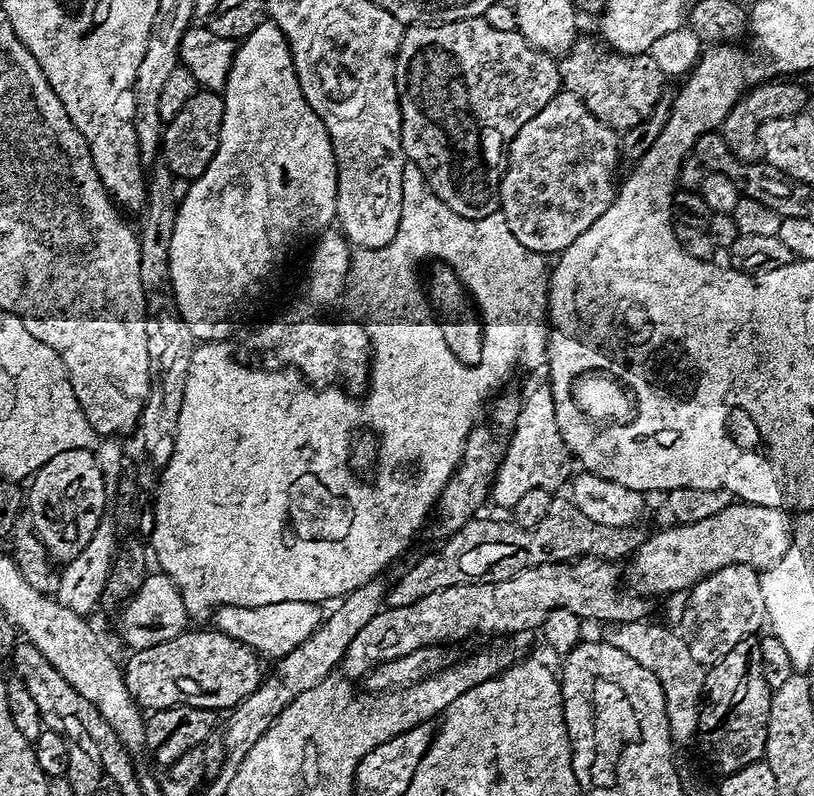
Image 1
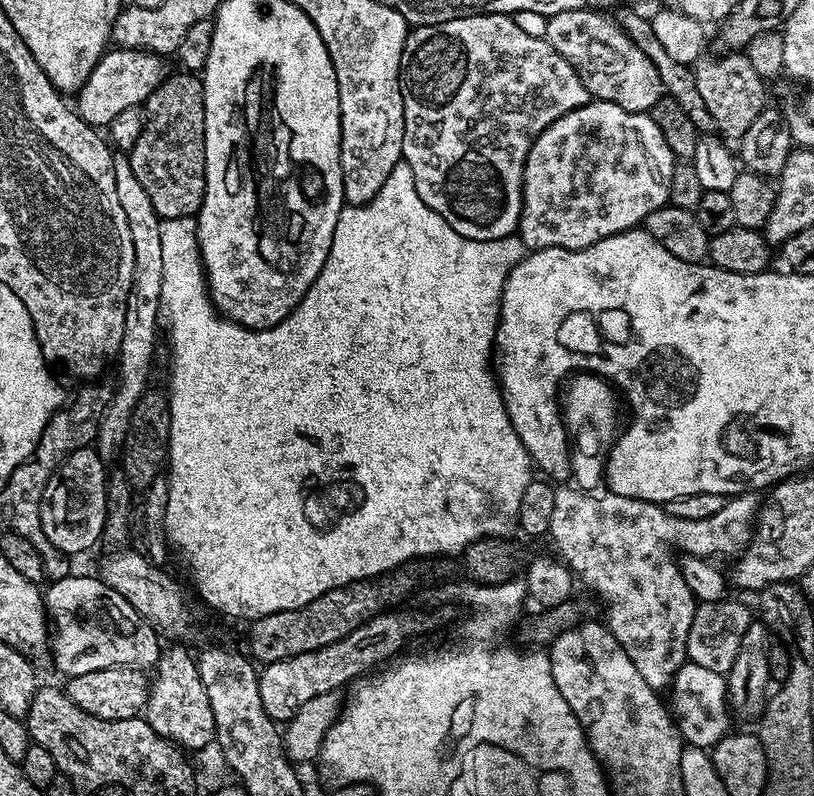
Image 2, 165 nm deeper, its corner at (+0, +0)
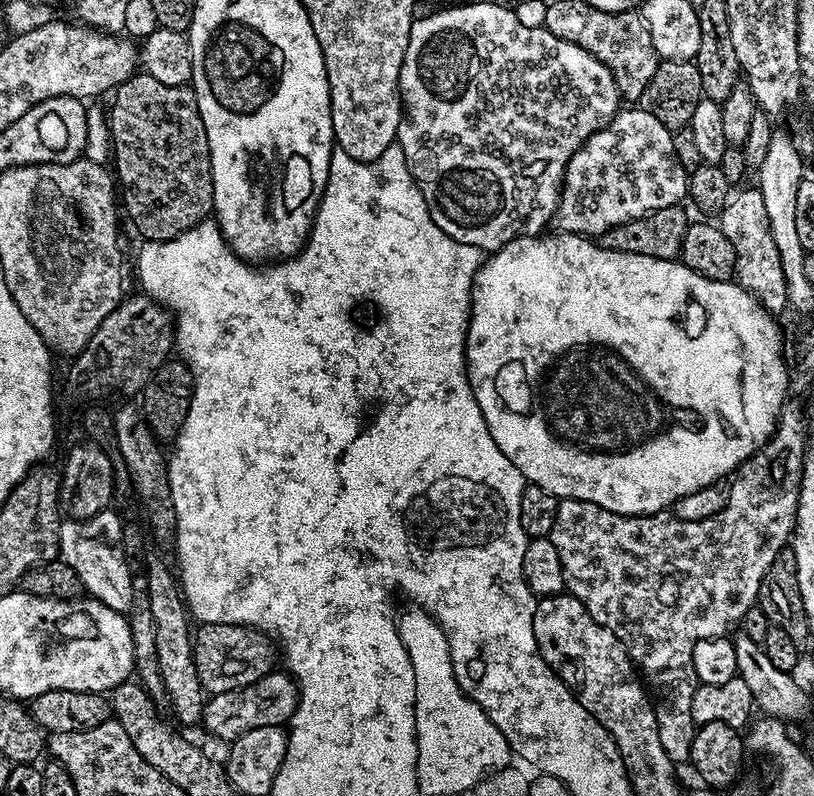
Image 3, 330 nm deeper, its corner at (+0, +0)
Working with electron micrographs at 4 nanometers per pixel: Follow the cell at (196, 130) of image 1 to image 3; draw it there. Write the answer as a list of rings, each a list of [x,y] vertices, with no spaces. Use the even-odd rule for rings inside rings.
[[[133,74],[126,82],[122,82],[114,89],[112,100],[112,112],[107,113],[108,129],[112,132],[112,155],[111,159],[116,160],[114,176],[118,181],[119,191],[122,193],[122,208],[128,211],[128,216],[132,219],[132,224],[141,232],[144,240],[169,240],[186,230],[190,230],[194,225],[201,224],[203,220],[209,219],[213,215],[212,199],[214,198],[214,186],[212,185],[212,155],[210,146],[206,138],[206,126],[202,126],[202,114],[198,110],[198,98],[196,92],[188,84],[182,86],[165,86],[158,82],[158,78],[150,78],[143,74]]]

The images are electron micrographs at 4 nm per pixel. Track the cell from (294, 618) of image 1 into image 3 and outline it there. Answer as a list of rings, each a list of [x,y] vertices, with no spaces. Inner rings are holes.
[[[112,511],[99,512],[85,521],[65,519],[60,526],[59,559],[67,562],[70,570],[78,574],[84,592],[91,599],[110,606],[110,610],[128,614],[131,610],[131,580],[134,572],[132,568],[128,569],[129,561],[124,549],[117,546],[122,535],[122,519]]]

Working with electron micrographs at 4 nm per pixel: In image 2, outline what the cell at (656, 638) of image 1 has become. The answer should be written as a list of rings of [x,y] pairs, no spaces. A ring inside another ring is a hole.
[[[685,662],[672,679],[670,693],[674,708],[674,719],[685,745],[710,750],[722,737],[728,735],[730,725],[730,701],[728,698],[728,681],[725,673],[706,670],[706,666],[698,666]]]

